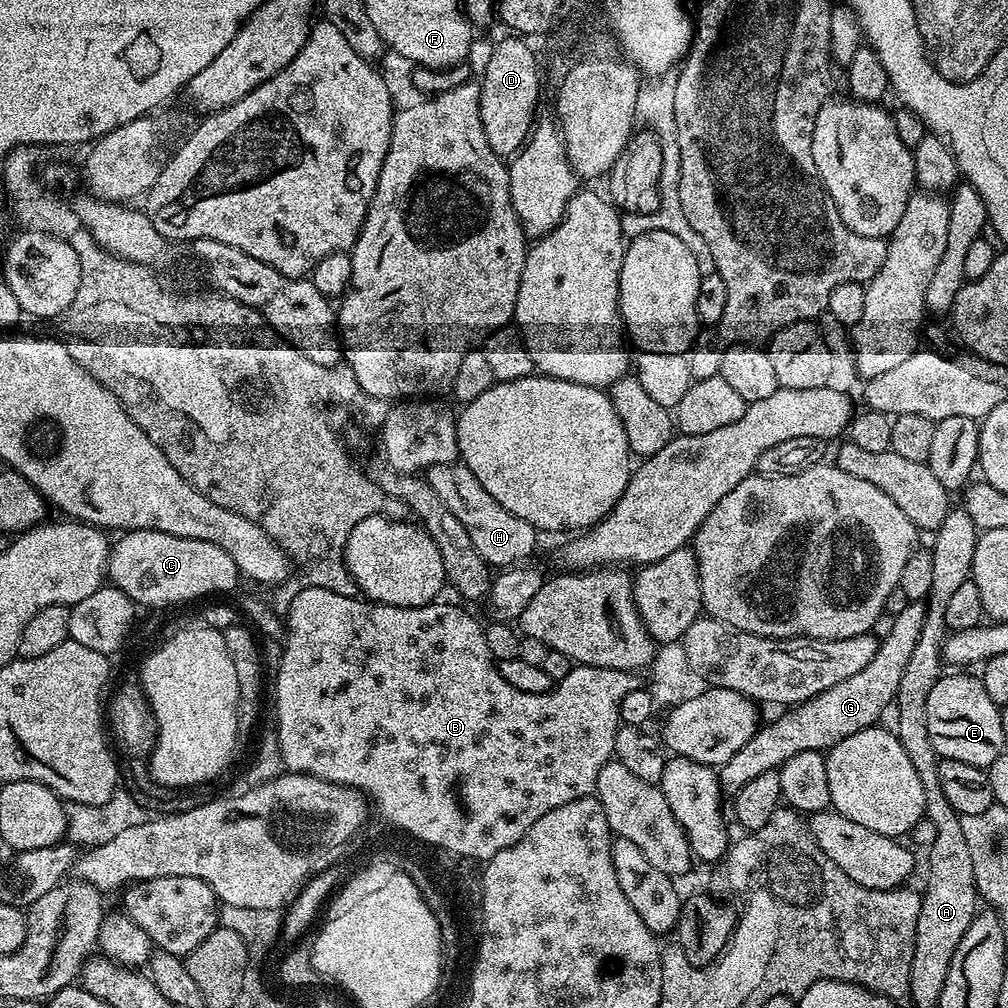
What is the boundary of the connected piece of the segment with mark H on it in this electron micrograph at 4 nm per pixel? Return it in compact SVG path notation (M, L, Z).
M462 462L450 464L439 464L427 469L426 479L430 486L434 488L438 497L446 504L447 509L454 514L470 534L470 539L474 544L484 562L496 570L503 570L513 566L520 566L524 560L536 548L536 536L538 530L530 522L522 522L506 506L502 506L474 478L474 474Z

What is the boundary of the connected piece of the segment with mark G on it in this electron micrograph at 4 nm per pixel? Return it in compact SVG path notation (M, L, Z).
M909 602L902 614L894 616L890 634L879 641L874 658L870 658L861 672L846 678L846 682L838 682L838 686L830 686L830 690L822 690L822 694L810 698L805 704L781 711L784 713L773 724L765 723L757 728L754 738L750 738L730 762L719 765L721 793L734 798L746 782L758 778L758 774L777 771L787 760L794 758L794 754L824 752L842 742L842 738L850 738L850 734L858 734L858 730L873 727L879 721L876 719L887 708L889 711L895 701L898 682L902 682L910 654L914 654L914 646L918 646L918 634L922 634L925 609L923 603Z

